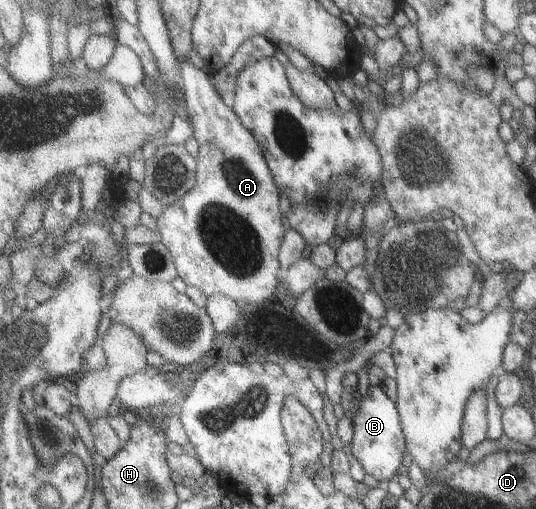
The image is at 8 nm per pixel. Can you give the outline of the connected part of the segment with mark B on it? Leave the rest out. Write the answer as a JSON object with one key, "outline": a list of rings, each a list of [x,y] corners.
{"outline":[[[368,385],[365,393],[359,396],[353,417],[350,417],[353,437],[350,447],[352,456],[363,471],[373,476],[380,485],[387,483],[396,475],[403,457],[404,439],[400,428],[398,411],[394,401],[385,396],[378,385]]]}

